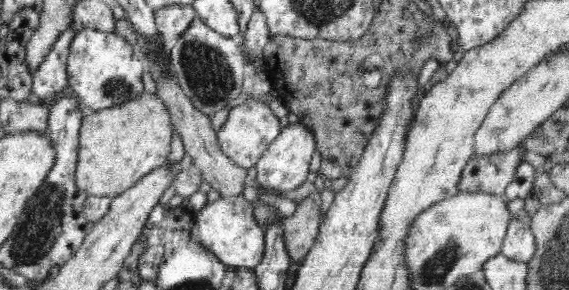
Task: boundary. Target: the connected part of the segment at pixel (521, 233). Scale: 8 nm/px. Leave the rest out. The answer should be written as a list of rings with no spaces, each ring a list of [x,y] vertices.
[[[516,218],[511,220],[505,242],[503,242],[502,254],[515,262],[528,265],[535,256],[535,249],[535,238],[528,221]]]

